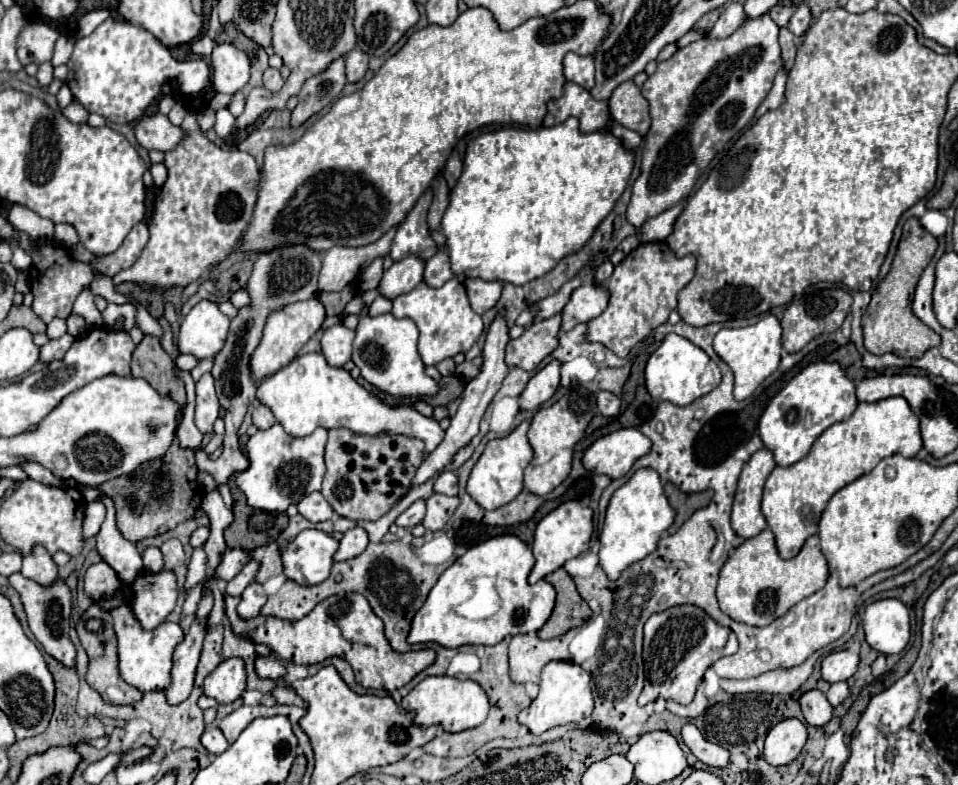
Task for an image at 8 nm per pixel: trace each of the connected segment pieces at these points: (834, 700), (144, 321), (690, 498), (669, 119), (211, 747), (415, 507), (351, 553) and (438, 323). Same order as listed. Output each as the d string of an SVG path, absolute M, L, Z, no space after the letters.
M836 682L836 684L832 684L830 686L830 690L826 692L826 698L828 698L828 702L832 704L832 706L838 706L838 704L842 704L846 698L848 698L848 684L846 682Z
M138 306L138 318L136 318L136 324L138 324L138 328L144 332L144 334L150 334L150 336L156 336L156 338L162 338L162 326L158 324L158 320L156 318L152 318L148 312L146 312L146 308L142 308L142 306Z
M666 484L664 486L664 492L668 496L668 502L672 504L672 508L676 510L676 520L674 524L670 526L670 532L674 534L684 520L688 520L698 508L704 508L710 504L712 500L712 490L704 490L704 492L698 492L698 494L686 494L682 490L678 490L674 484Z
M766 12L760 18L746 20L732 36L720 40L704 38L688 44L686 48L680 48L670 60L660 62L652 76L648 76L642 86L642 96L650 104L652 126L644 138L640 176L632 186L632 198L626 210L628 222L636 228L636 232L642 230L646 220L684 200L714 156L750 124L756 108L768 96L774 76L782 68L778 32L780 26Z
M210 728L202 734L202 746L210 752L210 754L222 754L228 748L228 742L224 738L224 734L218 728Z
M416 500L408 510L404 510L404 512L396 518L396 526L412 528L412 526L416 526L416 524L422 522L424 512L426 512L426 502L424 502L424 500Z
M356 526L356 528L348 530L344 534L344 538L340 540L340 548L334 554L334 560L336 562L350 560L350 558L362 554L366 550L366 546L368 546L368 532L364 528L360 528L360 526Z
M458 278L448 280L440 288L432 288L426 282L420 282L414 290L394 298L392 314L396 318L410 318L416 322L420 330L418 352L426 366L438 364L444 358L452 358L458 352L468 352L484 330L482 318L470 308L466 288Z

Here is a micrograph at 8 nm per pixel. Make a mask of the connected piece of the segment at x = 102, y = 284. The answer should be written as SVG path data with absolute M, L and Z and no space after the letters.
M96 272L96 276L90 284L90 289L94 295L102 296L108 302L122 304L122 302L128 302L130 300L130 298L126 298L122 294L116 294L114 284L112 284L112 278L110 276L104 276L100 272Z

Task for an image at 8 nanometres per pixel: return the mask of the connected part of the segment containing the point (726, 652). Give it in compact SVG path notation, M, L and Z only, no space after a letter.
M684 604L650 616L644 626L646 684L638 704L644 706L658 698L674 700L684 706L690 704L706 668L712 666L718 658L730 656L736 650L736 634L730 628L718 626L702 608Z

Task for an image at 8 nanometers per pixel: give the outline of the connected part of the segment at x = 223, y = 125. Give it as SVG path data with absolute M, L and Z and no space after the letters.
M222 108L216 112L216 124L214 124L214 130L220 138L226 138L232 130L234 130L234 124L236 124L236 118L230 114L228 108Z

